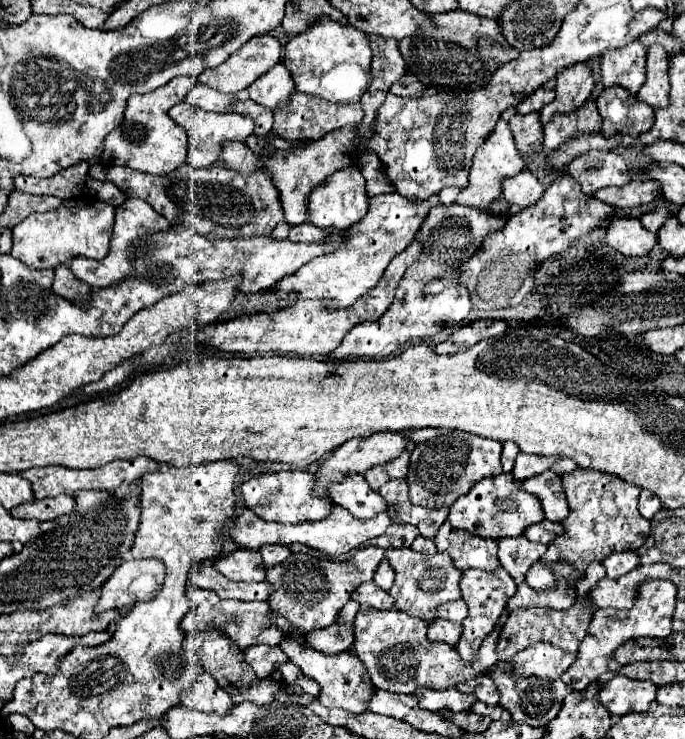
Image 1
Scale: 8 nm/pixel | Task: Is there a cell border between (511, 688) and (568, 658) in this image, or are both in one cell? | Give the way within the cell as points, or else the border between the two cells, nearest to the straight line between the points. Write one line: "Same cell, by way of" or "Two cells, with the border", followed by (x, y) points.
Two cells, with the border (509, 660), (513, 665), (513, 676), (515, 678), (531, 676), (551, 680), (561, 678)

